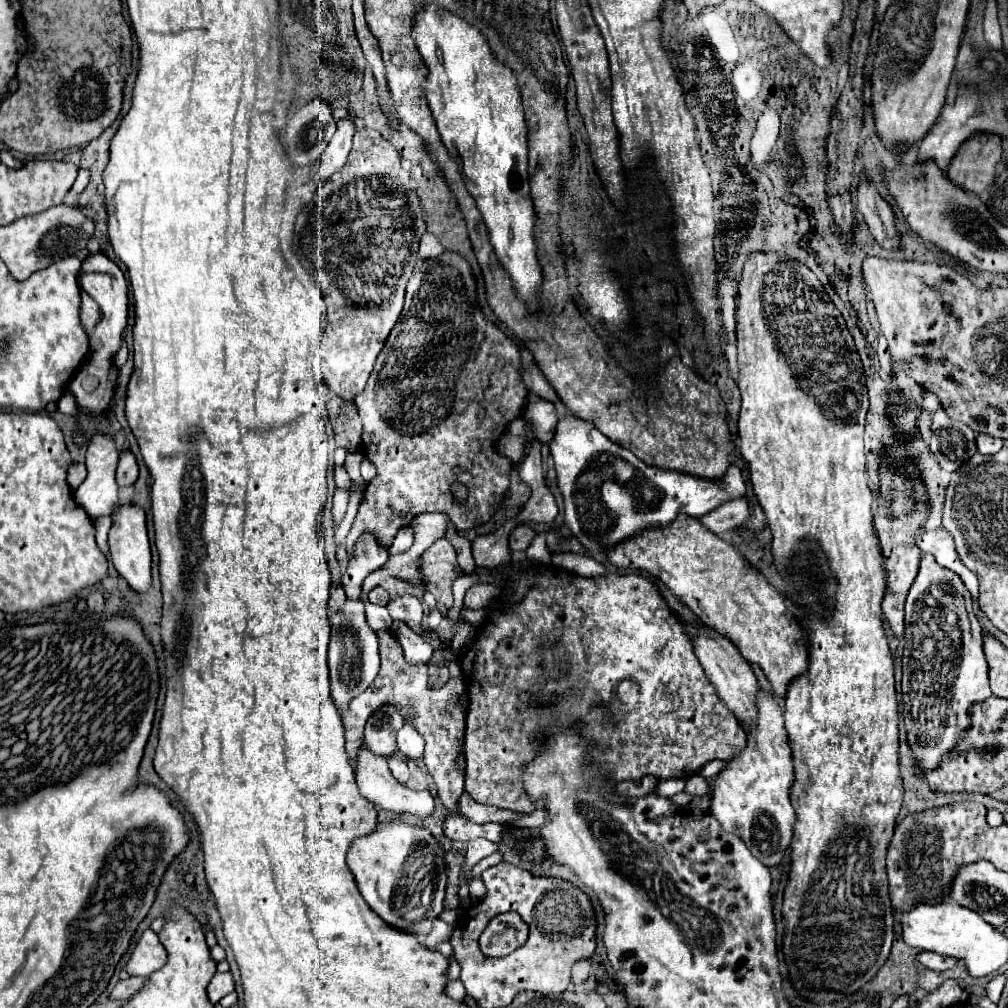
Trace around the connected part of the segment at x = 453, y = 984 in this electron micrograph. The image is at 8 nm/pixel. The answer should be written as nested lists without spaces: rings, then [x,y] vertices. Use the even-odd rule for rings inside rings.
[[[460,979],[448,982],[446,986],[446,994],[448,994],[452,1000],[464,1000],[466,990],[464,990],[464,986]]]

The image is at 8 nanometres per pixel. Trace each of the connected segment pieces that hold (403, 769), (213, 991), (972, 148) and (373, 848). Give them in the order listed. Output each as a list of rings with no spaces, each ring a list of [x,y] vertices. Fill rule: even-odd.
[[[390,756],[390,758],[388,758],[388,766],[390,766],[390,770],[392,770],[392,774],[394,774],[394,778],[396,778],[398,782],[402,782],[402,784],[408,782],[408,764],[406,764],[402,758]]]
[[[216,972],[208,984],[208,998],[212,1004],[216,1004],[220,998],[224,998],[226,994],[230,994],[234,990],[234,980],[232,980],[232,974],[230,972]]]
[[[994,134],[972,136],[954,156],[948,178],[956,186],[982,196],[994,182],[994,168],[1002,158],[1002,138]]]
[[[392,820],[388,824],[378,824],[376,830],[368,836],[354,840],[348,852],[348,868],[354,874],[356,886],[366,900],[366,904],[390,926],[414,934],[416,938],[424,938],[432,922],[444,910],[444,892],[446,892],[446,862],[440,842],[424,828],[408,826],[400,820]]]

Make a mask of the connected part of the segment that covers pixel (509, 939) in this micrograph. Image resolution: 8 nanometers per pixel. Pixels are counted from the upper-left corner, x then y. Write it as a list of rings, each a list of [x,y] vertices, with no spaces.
[[[514,912],[496,916],[480,936],[480,948],[486,956],[508,956],[528,938],[528,924]]]

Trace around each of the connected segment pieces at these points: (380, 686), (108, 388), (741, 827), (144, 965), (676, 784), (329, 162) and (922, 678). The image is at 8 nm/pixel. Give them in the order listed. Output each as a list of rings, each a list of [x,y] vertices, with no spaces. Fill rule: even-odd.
[[[376,630],[376,634],[380,638],[380,658],[382,658],[380,672],[374,678],[372,686],[368,686],[366,692],[356,696],[348,704],[346,712],[342,712],[342,720],[344,720],[344,728],[346,728],[348,762],[352,768],[356,766],[358,748],[362,744],[362,734],[364,734],[364,724],[372,716],[372,712],[376,712],[380,706],[392,704],[400,710],[400,714],[404,716],[404,722],[414,726],[418,730],[418,734],[424,738],[426,750],[424,750],[422,760],[428,766],[430,774],[434,776],[440,800],[444,802],[444,806],[448,810],[456,812],[458,798],[462,796],[462,790],[464,790],[464,772],[454,766],[454,758],[458,754],[460,740],[464,734],[464,710],[460,708],[458,698],[466,690],[466,682],[462,678],[451,678],[443,688],[432,694],[426,688],[426,664],[424,662],[408,664],[400,642],[396,640],[396,636],[390,630]],[[408,710],[412,710],[412,718],[410,718]]]
[[[102,252],[88,254],[80,270],[80,290],[82,290],[82,324],[90,336],[90,352],[84,364],[78,368],[70,382],[70,390],[78,400],[80,410],[88,410],[94,416],[102,416],[114,400],[114,384],[118,370],[112,364],[112,356],[122,344],[122,334],[128,316],[128,286],[122,270]]]
[[[760,690],[758,694],[758,724],[748,730],[748,746],[734,756],[728,766],[712,782],[712,816],[726,832],[738,834],[748,850],[766,866],[782,864],[784,854],[794,838],[796,810],[790,802],[790,788],[794,784],[792,752],[788,732],[784,730],[782,708],[778,702]]]
[[[146,930],[134,948],[126,964],[126,970],[132,976],[150,976],[158,968],[162,968],[166,960],[168,960],[168,954],[162,948],[158,934],[152,930]]]
[[[684,778],[660,780],[658,782],[658,788],[656,788],[656,794],[660,794],[660,796],[674,796],[678,792],[684,792],[684,786],[686,786],[686,780]]]
[[[348,110],[348,116],[342,118],[338,122],[338,130],[332,136],[324,156],[320,158],[320,164],[316,166],[316,170],[312,172],[312,182],[316,186],[320,186],[322,182],[326,182],[336,170],[340,170],[348,158],[350,146],[352,146],[352,138],[354,138],[354,120],[356,120],[356,112]]]
[[[924,554],[920,572],[906,598],[906,628],[904,628],[904,654],[902,654],[902,716],[908,732],[908,744],[918,770],[932,770],[944,752],[952,750],[962,732],[970,726],[968,708],[972,702],[982,702],[992,696],[988,684],[988,664],[982,650],[982,626],[972,610],[972,596],[960,576],[940,566],[934,556]]]

